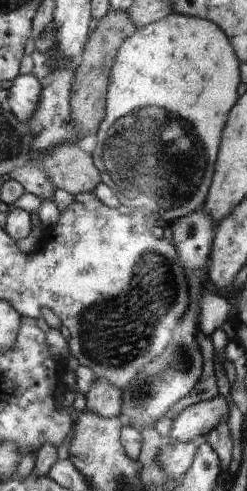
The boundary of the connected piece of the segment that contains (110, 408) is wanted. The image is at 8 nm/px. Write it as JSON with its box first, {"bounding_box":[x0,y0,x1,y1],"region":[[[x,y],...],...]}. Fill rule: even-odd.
{"bounding_box":[85,379,121,419],"region":[[[95,379],[85,393],[87,399],[87,411],[99,413],[103,417],[115,419],[121,413],[121,391],[115,389],[109,381],[105,379]]]}

